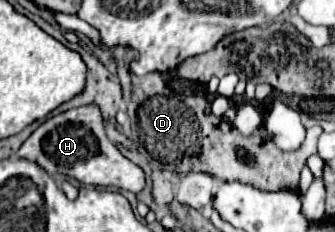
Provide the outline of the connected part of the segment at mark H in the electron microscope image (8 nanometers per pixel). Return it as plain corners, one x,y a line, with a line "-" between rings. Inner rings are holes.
96,105
68,109
56,117
50,117
22,143
16,155
20,159
28,159
40,165
50,175
64,173
84,185
102,185
102,187
114,185
132,193
138,193
144,187
142,169
136,167
132,161
128,161
126,157
122,157
116,145
112,145
110,139
106,137
102,115
96,109

